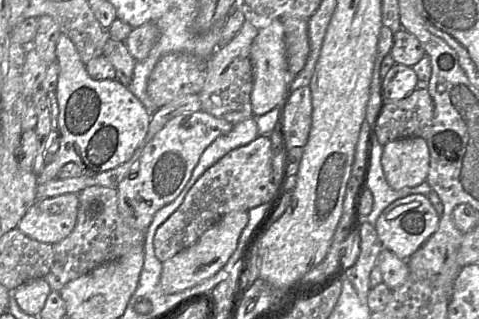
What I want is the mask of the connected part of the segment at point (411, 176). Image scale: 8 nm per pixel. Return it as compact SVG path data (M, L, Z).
M410 137L388 142L381 157L383 173L391 188L416 187L426 181L430 153L422 137Z

